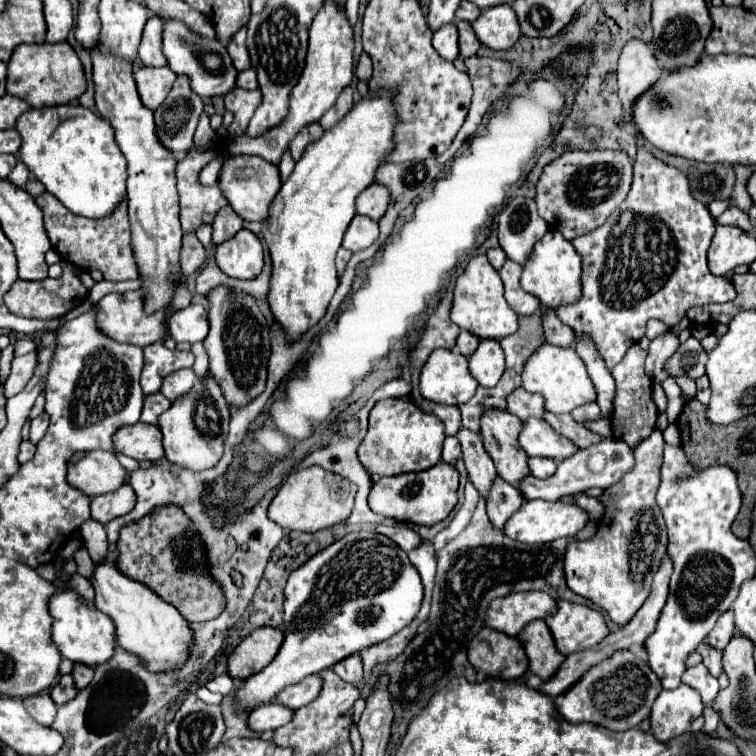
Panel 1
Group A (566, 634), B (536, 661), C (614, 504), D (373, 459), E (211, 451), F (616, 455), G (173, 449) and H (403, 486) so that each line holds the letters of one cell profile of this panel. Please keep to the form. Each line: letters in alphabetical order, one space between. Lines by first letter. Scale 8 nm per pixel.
A
B
C
D
E G
F
H

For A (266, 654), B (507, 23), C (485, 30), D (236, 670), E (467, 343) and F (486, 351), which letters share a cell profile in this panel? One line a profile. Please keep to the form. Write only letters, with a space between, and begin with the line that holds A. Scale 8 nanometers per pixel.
A D
B C
E
F

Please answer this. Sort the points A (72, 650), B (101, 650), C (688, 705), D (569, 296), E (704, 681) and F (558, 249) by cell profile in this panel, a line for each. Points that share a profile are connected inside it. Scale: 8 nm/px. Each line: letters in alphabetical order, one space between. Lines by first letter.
A B
C
D F
E

